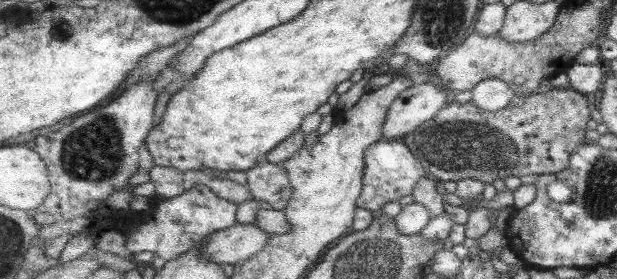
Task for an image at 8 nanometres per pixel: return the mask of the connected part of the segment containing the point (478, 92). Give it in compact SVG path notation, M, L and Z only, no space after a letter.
M501 77L485 79L473 89L473 93L472 101L488 111L506 109L518 95L517 91Z

